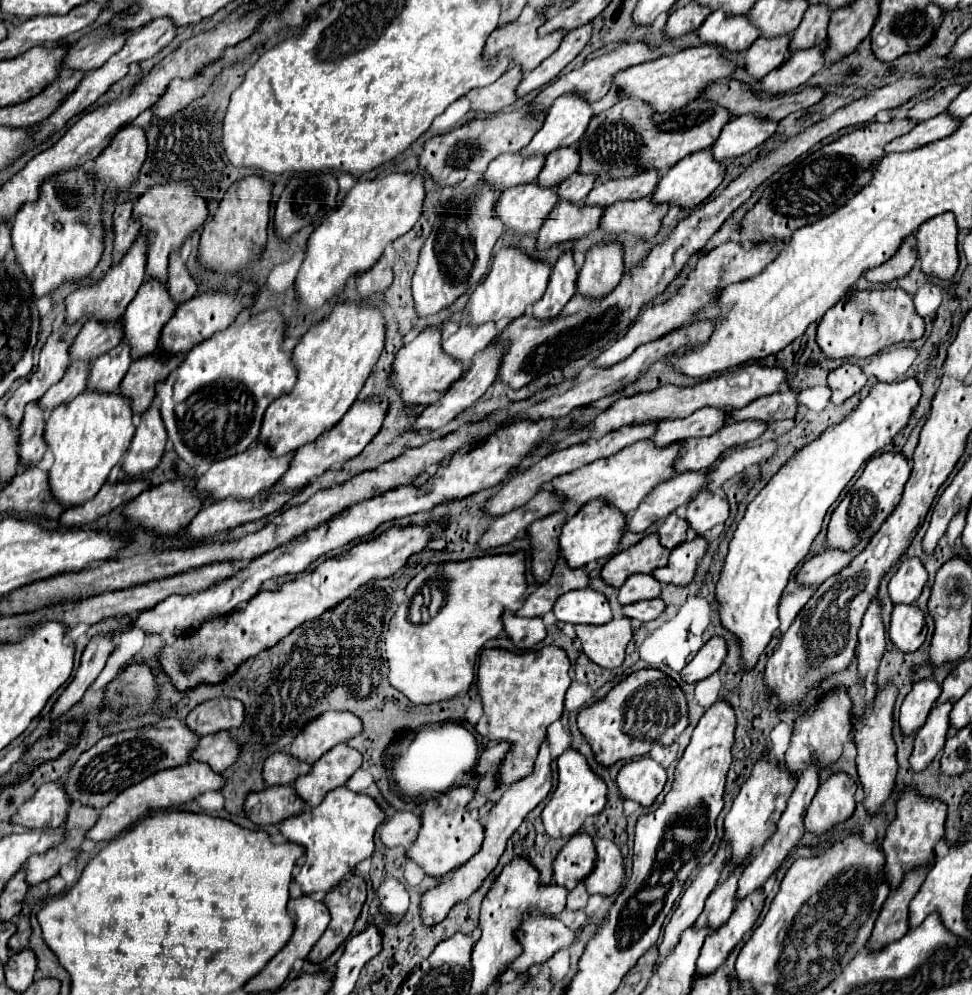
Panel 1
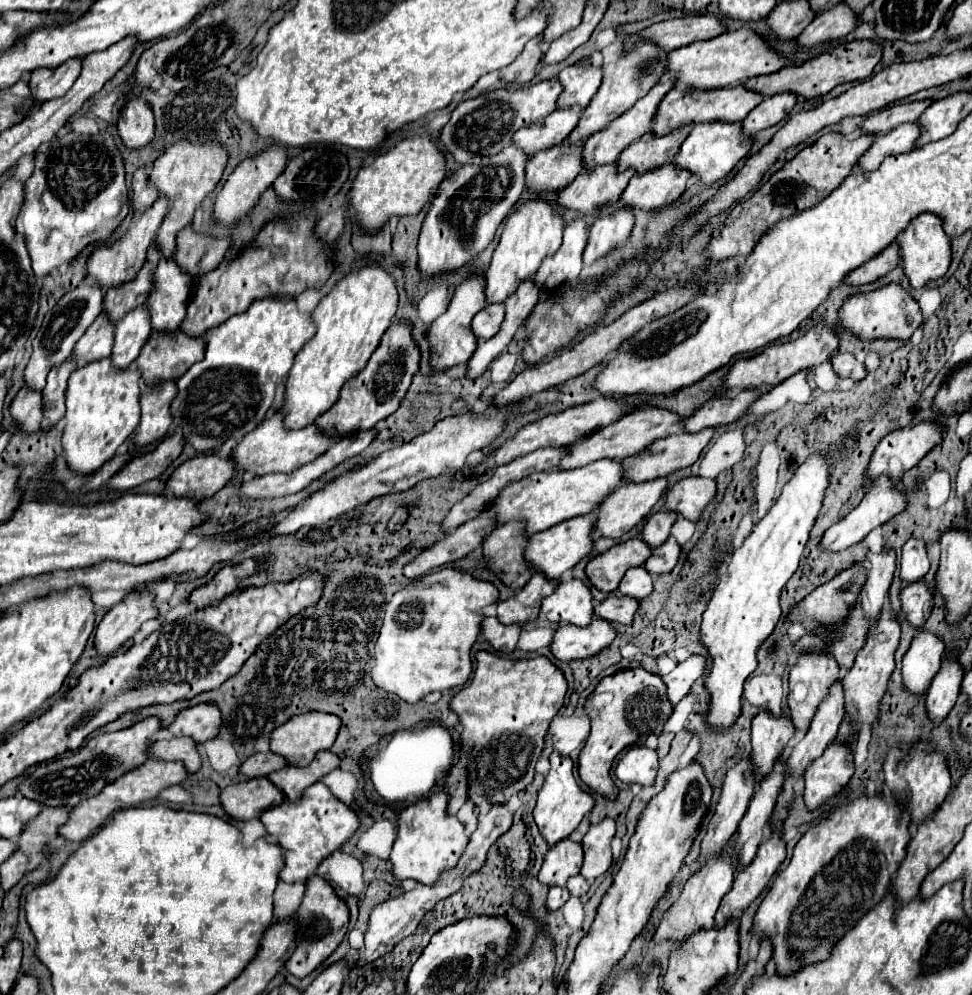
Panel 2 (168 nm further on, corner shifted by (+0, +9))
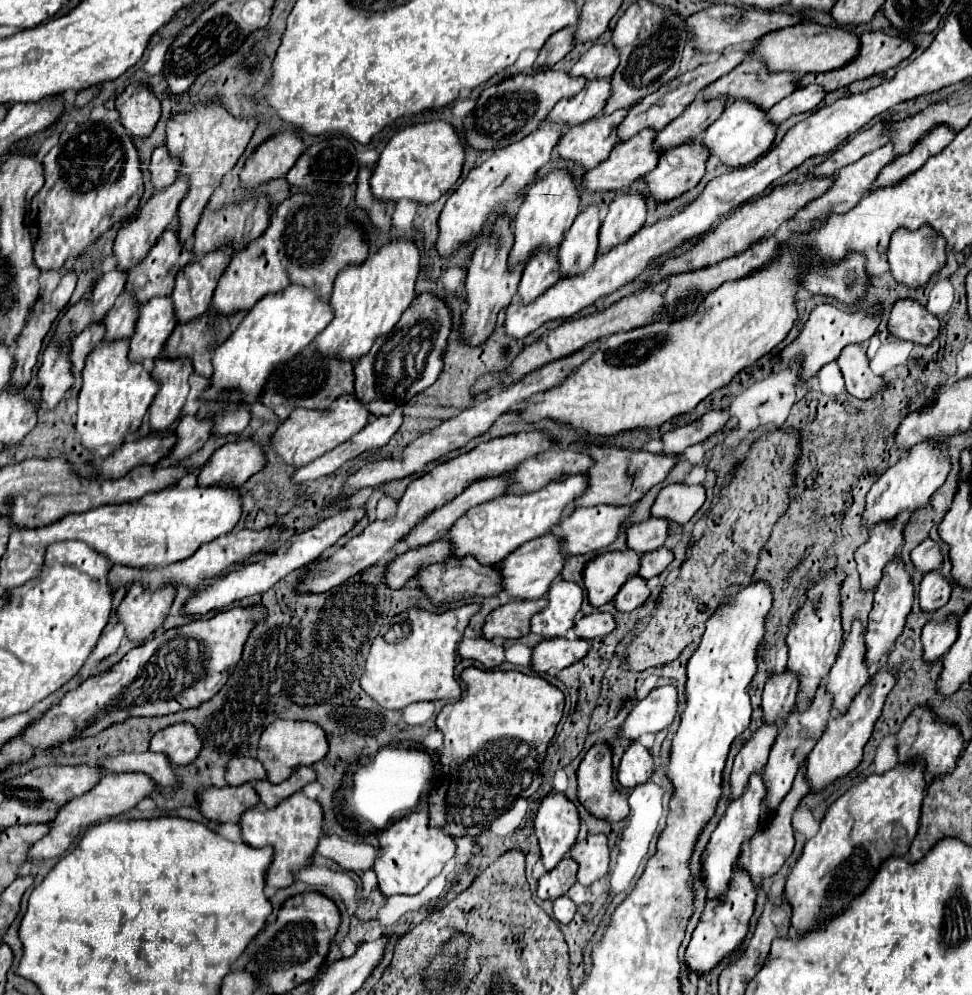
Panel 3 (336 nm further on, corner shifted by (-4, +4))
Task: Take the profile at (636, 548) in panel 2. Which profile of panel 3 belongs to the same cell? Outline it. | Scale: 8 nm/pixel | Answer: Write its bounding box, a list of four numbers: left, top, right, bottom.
[582,550,640,608]

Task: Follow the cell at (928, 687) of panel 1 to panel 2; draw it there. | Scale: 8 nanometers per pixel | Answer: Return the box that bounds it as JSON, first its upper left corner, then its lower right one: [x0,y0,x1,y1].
[904,633,944,695]

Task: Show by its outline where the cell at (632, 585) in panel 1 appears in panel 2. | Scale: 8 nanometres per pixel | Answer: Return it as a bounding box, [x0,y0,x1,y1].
[618,567,652,599]

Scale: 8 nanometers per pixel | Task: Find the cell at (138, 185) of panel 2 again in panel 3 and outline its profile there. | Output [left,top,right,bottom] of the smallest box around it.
[150,144,180,190]

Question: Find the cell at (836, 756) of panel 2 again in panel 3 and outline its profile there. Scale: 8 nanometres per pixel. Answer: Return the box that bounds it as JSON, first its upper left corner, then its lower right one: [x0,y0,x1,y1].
[806,668,896,790]

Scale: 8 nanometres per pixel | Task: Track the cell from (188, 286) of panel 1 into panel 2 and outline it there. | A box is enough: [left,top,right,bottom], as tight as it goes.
[176,227,230,279]

